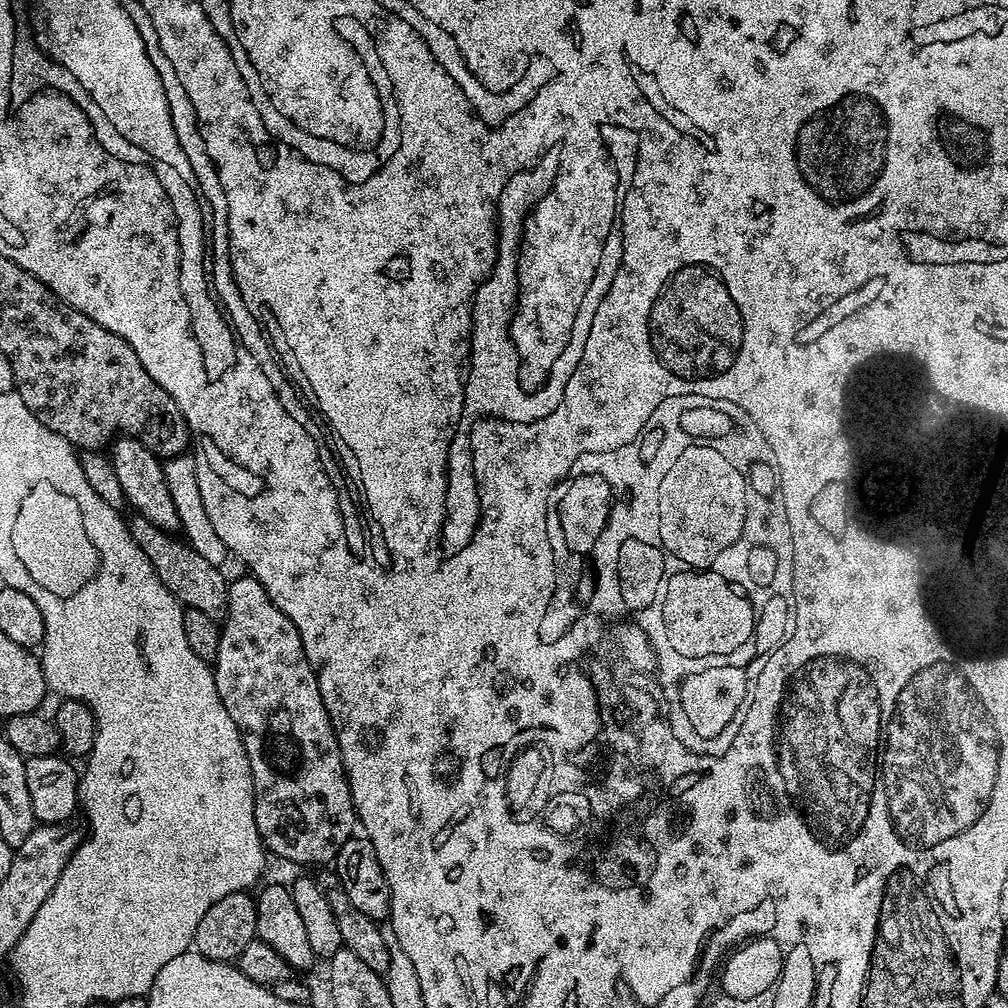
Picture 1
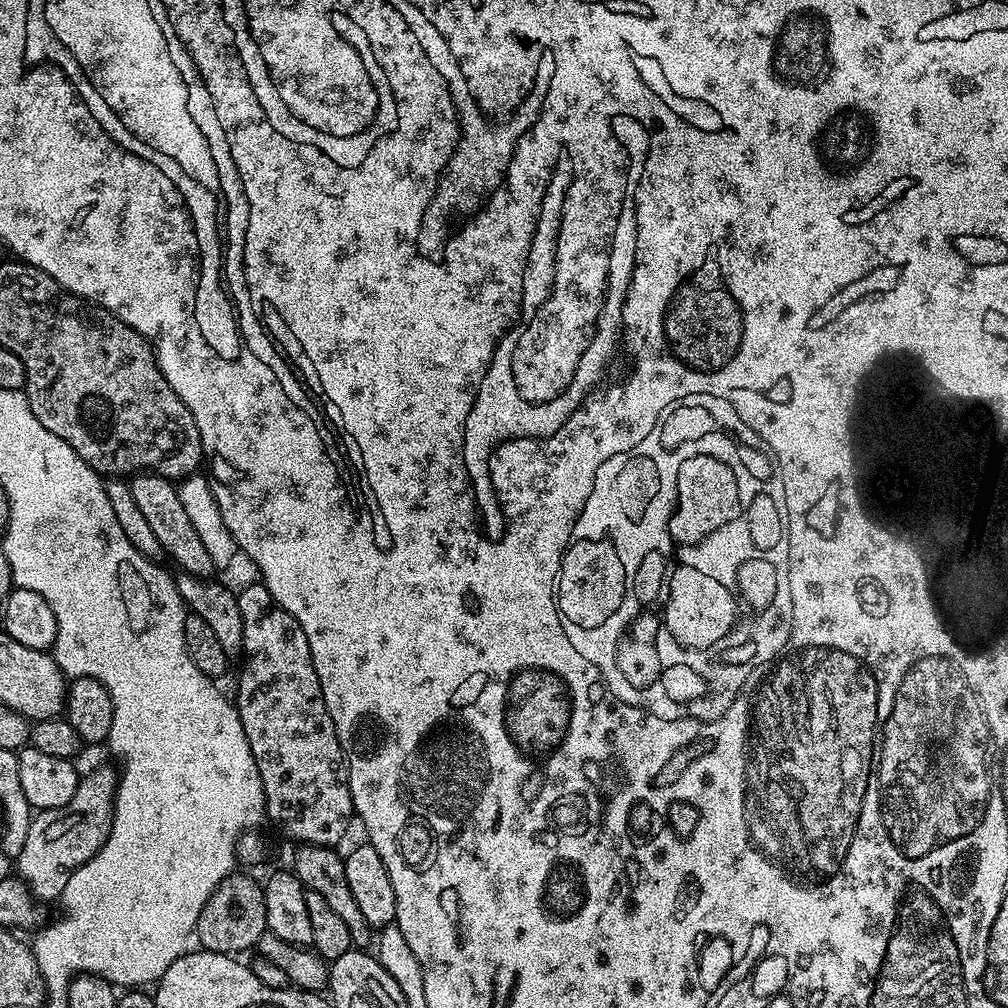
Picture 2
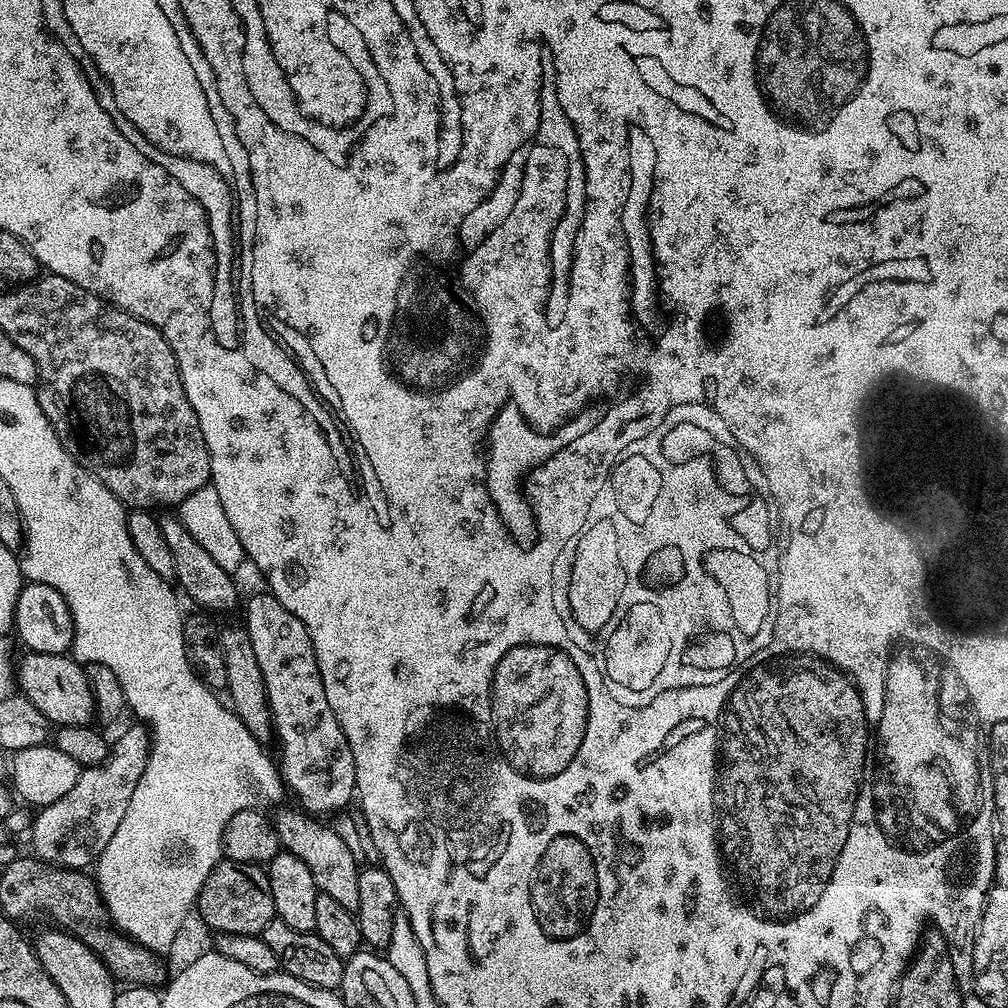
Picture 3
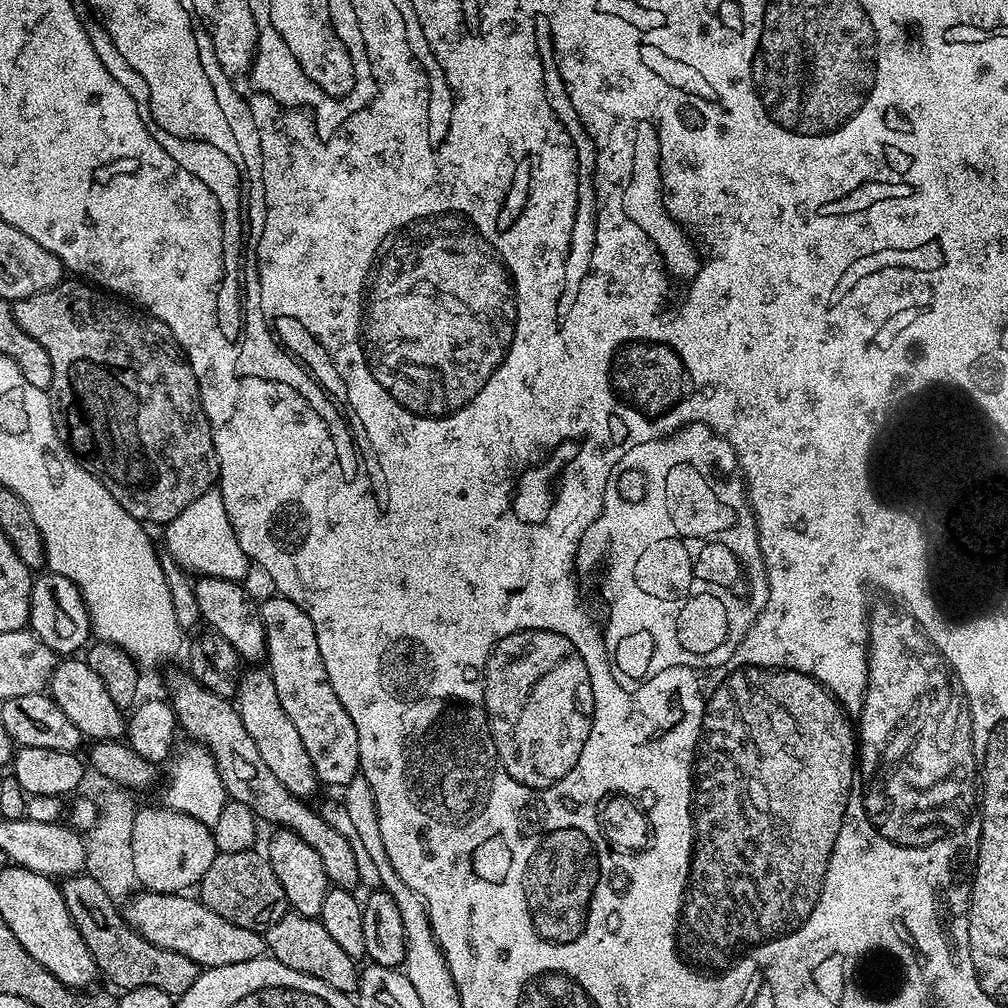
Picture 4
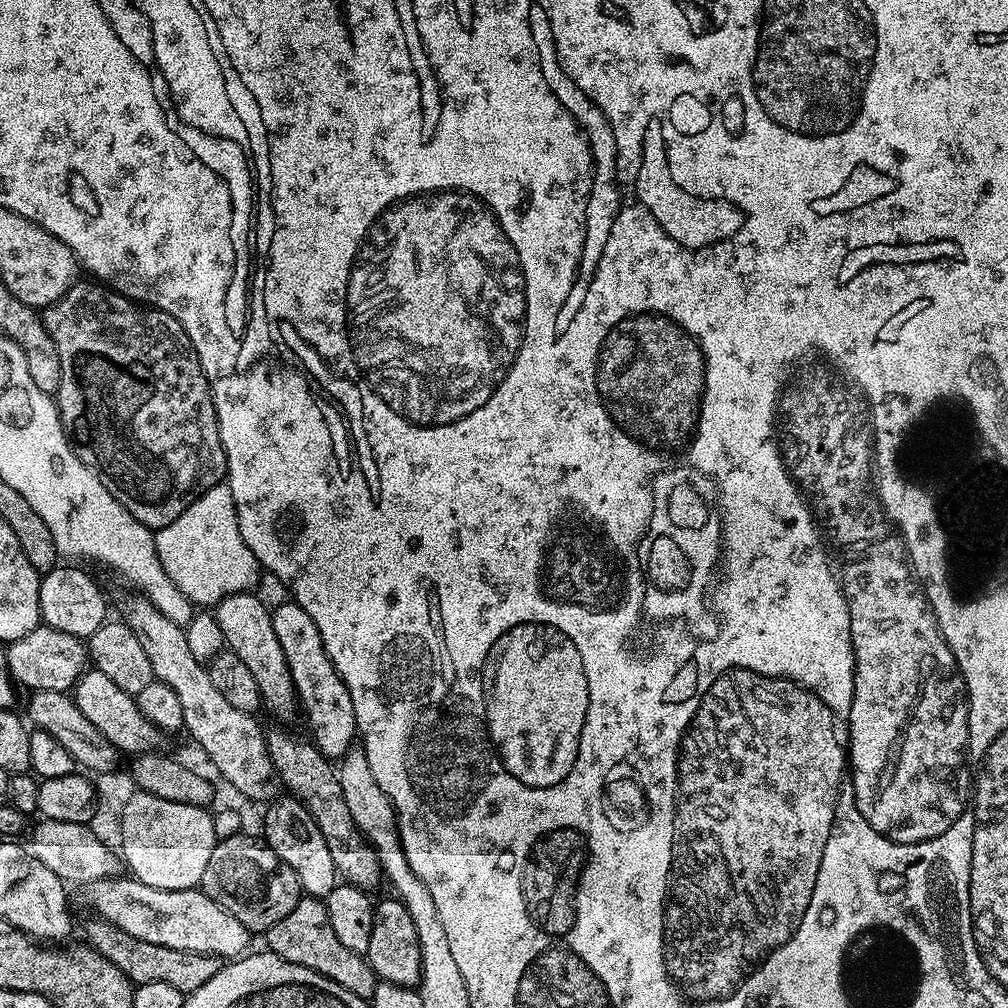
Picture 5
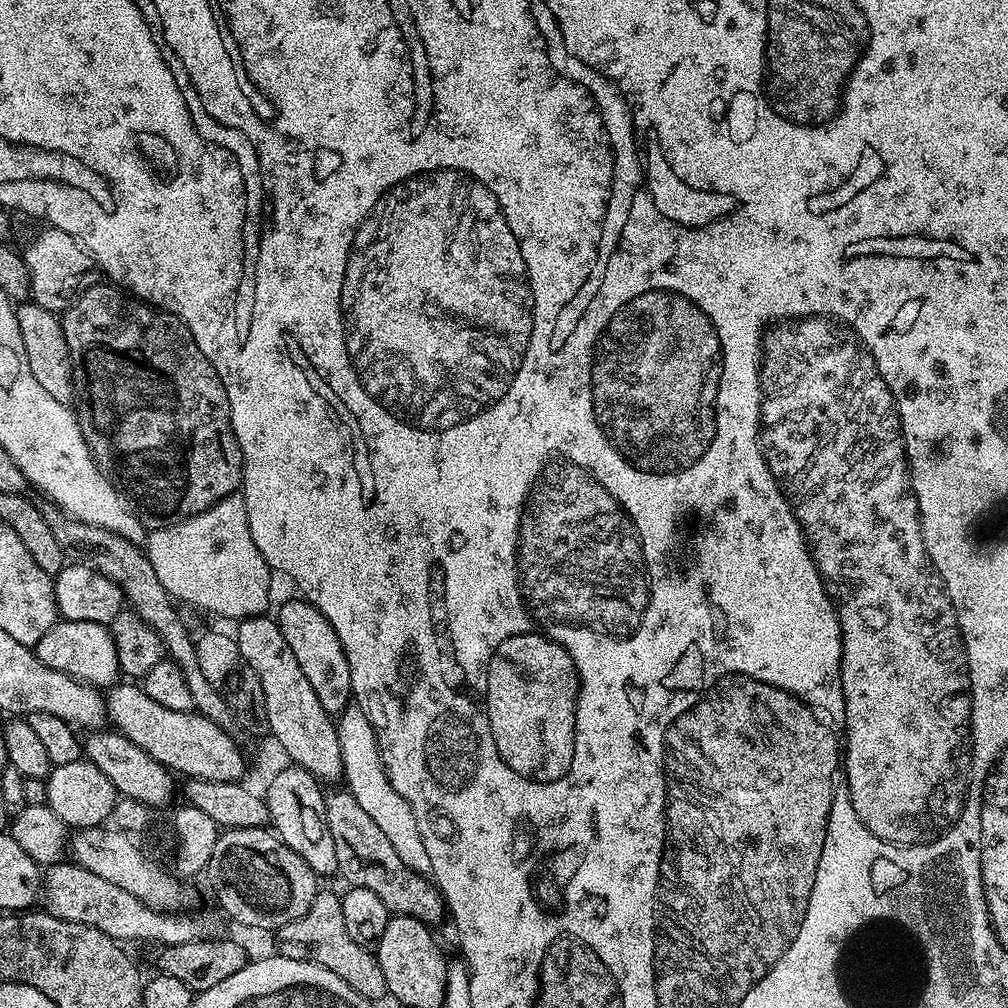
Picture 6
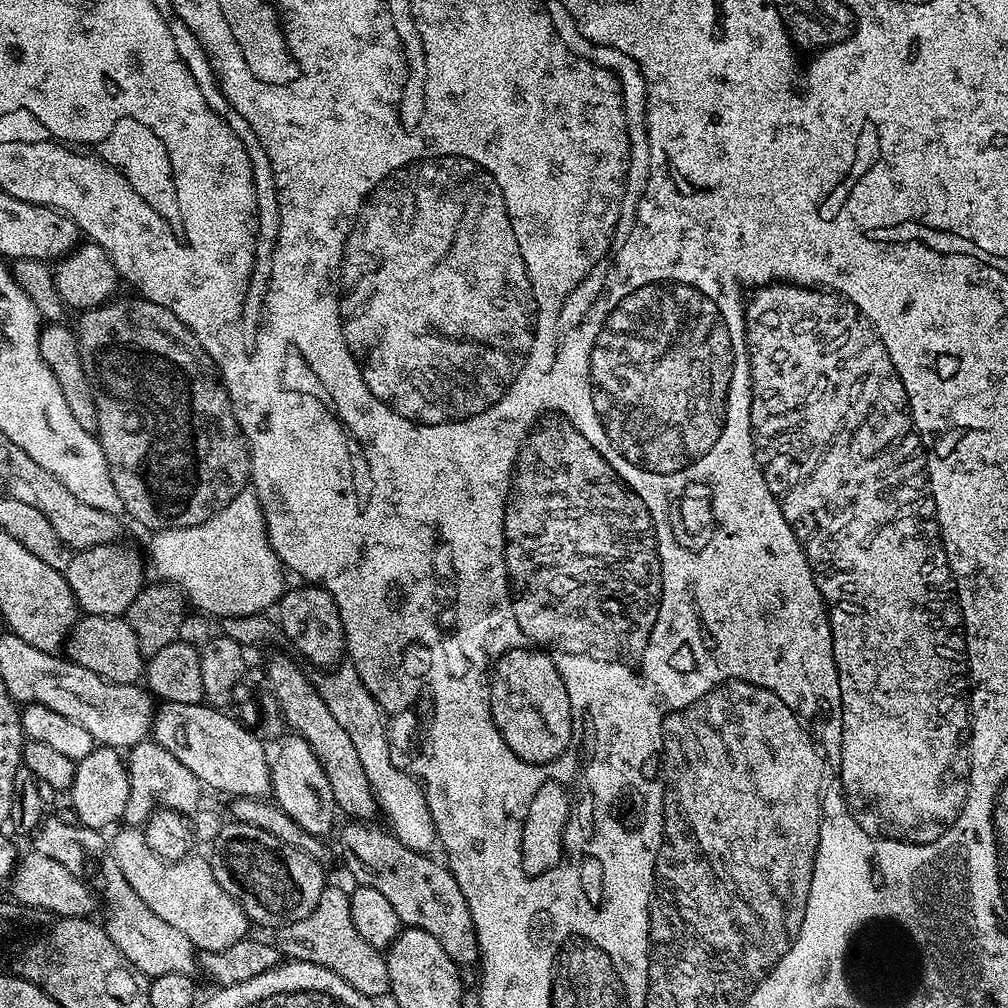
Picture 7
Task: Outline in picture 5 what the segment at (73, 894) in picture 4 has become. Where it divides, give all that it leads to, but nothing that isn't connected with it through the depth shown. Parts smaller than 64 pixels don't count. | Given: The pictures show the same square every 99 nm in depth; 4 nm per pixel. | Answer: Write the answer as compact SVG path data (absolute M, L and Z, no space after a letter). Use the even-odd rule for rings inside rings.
M99 918L87 926L87 940L96 952L102 954L114 966L126 974L126 978L132 981L133 985L145 984L146 982L167 982L174 986L174 990L185 994L198 990L198 986L206 986L214 974L222 966L222 960L211 953L191 953L190 950L174 950L165 946L156 946L153 943L144 942L140 938L120 930L108 920Z

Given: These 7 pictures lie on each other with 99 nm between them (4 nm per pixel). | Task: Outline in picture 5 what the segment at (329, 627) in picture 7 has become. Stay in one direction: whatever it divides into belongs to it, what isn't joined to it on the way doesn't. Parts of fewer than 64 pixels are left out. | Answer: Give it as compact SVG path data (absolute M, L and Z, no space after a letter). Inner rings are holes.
M287 603L271 609L274 634L278 634L278 642L282 642L282 654L286 654L286 662L290 666L290 678L296 688L302 716L304 712L308 728L312 731L310 739L323 756L336 762L351 752L358 740L354 702L350 702L350 690L346 690L346 682L342 682L334 662L330 662L326 654L322 634L318 634L318 626L314 626L314 618L310 618L302 606Z

